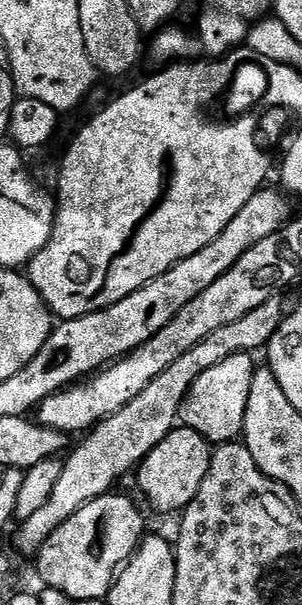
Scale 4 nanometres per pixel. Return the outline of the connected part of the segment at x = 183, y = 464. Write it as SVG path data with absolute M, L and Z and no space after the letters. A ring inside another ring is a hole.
M174 428L157 447L150 452L136 471L137 482L145 493L145 498L161 514L184 511L195 500L199 484L209 471L210 443L199 432L186 428ZM177 510L177 511L176 511Z

